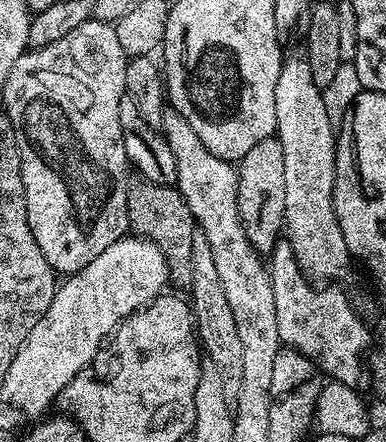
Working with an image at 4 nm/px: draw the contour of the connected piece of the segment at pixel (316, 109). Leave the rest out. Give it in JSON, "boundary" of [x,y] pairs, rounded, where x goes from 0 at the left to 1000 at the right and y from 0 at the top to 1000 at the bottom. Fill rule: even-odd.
{"boundary":[[[746,122],[728,147],[725,172],[718,174],[718,283],[712,285],[718,312],[728,319],[728,339],[738,344],[738,541],[751,550],[780,609],[808,633],[816,636],[878,636],[889,622],[889,611],[907,595],[915,595],[909,566],[894,554],[894,527],[883,527],[883,509],[873,500],[868,480],[868,317],[873,312],[873,287],[855,278],[852,262],[842,256],[842,235],[834,226],[834,204],[811,183],[806,158],[793,131],[782,122]]]}

